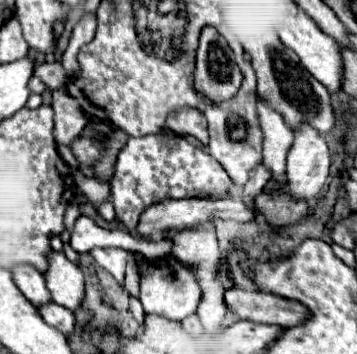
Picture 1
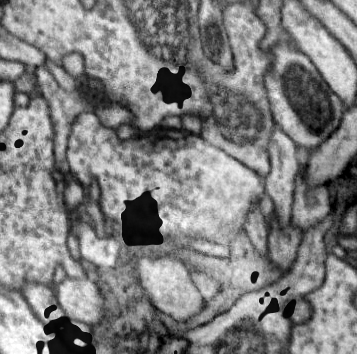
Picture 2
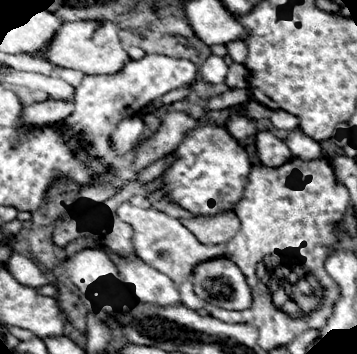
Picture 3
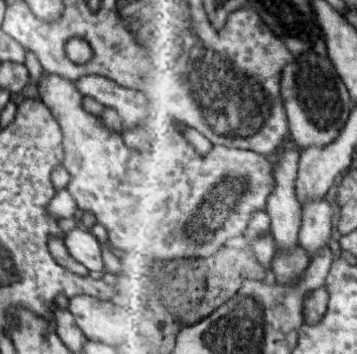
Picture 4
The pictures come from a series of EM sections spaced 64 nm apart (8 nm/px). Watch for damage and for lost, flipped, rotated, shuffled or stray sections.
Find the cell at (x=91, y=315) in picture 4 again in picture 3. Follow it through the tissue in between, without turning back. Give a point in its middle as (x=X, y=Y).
(x=213, y=24)

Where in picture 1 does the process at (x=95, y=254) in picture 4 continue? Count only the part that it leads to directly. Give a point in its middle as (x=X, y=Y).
(x=114, y=261)

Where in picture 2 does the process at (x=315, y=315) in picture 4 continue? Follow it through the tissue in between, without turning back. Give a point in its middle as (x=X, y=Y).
(x=300, y=311)

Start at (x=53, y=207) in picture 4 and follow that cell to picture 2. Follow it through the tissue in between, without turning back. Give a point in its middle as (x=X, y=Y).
(x=74, y=193)

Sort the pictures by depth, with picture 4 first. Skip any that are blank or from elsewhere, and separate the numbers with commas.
4, 2, 1, 3

